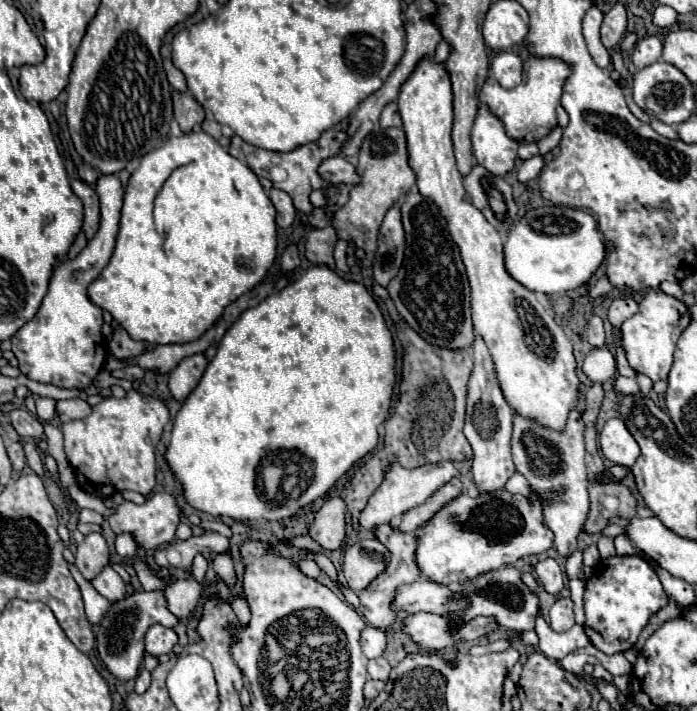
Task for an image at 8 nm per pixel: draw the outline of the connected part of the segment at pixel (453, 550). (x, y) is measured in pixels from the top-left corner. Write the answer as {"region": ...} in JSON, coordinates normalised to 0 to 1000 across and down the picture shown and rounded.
{"region":[[[713,691],[702,696],[684,696],[673,699],[670,693],[661,693],[656,702],[641,707],[618,733],[613,733],[607,741],[607,752],[598,758],[598,795],[610,812],[618,817],[647,823],[661,820],[670,814],[679,814],[690,806],[699,806],[702,800],[716,800],[722,795],[736,795],[747,783],[759,781],[779,781],[788,769],[793,769],[793,747],[782,741],[779,736],[779,705],[770,699],[770,693],[762,691],[759,699],[750,696],[733,696],[730,691]]]}

